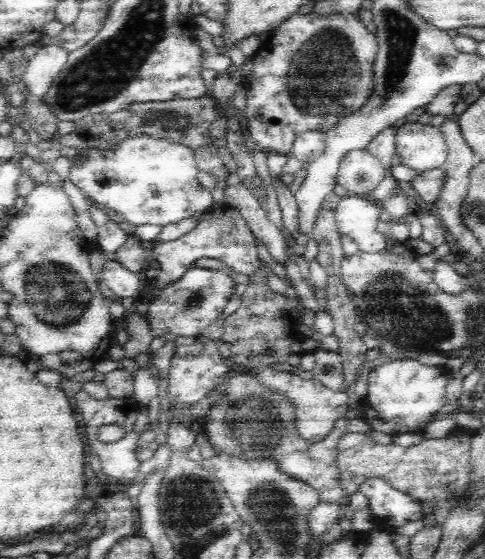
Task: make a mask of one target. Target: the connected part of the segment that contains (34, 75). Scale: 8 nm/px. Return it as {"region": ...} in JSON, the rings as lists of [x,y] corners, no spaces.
{"region":[[[56,44],[40,45],[37,53],[29,60],[21,80],[34,96],[42,99],[42,94],[60,74],[67,63],[69,52]]]}

